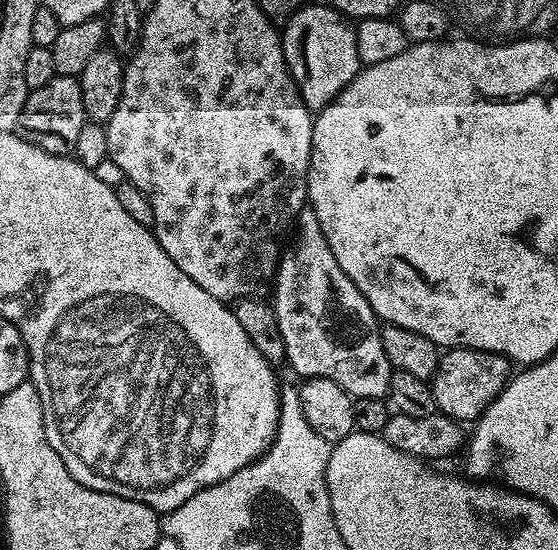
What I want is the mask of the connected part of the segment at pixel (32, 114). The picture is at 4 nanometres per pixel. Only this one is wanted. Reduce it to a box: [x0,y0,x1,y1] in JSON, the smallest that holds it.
[18,76,88,156]

